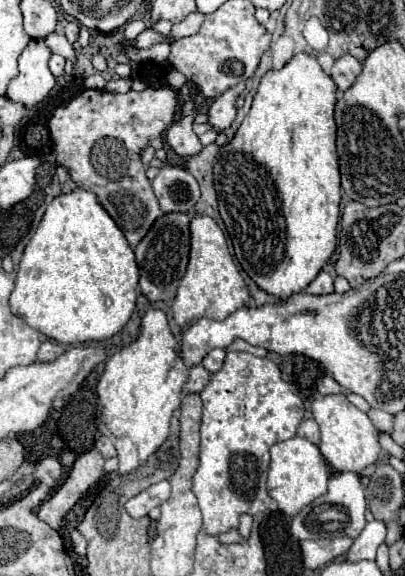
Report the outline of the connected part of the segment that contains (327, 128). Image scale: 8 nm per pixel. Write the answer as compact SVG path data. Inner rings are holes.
M299 52L283 68L265 72L249 114L241 122L233 140L221 148L223 152L215 160L213 184L219 196L219 212L231 236L235 256L261 290L279 298L305 290L335 252L341 202L335 150L337 128L333 120L335 104L337 86L333 78L323 72L313 54Z

